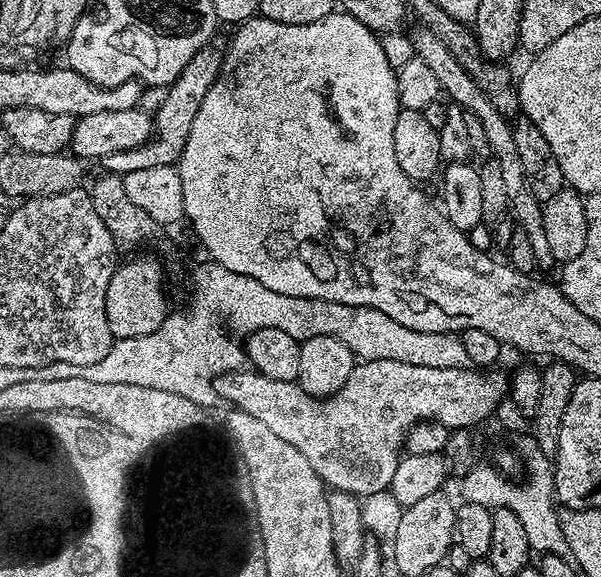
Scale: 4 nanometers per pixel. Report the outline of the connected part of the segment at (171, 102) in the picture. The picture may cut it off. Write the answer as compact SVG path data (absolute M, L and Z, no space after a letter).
M208 45L193 53L193 61L181 69L178 79L166 88L163 104L153 111L153 130L151 138L146 143L133 149L125 149L121 153L106 155L102 166L112 175L125 176L134 173L137 169L153 169L157 165L178 164L181 153L185 149L185 141L189 141L189 129L193 129L193 121L197 118L197 109L201 109L201 101L205 101L205 93L209 93L209 85L217 81L219 71L223 67L222 46Z

